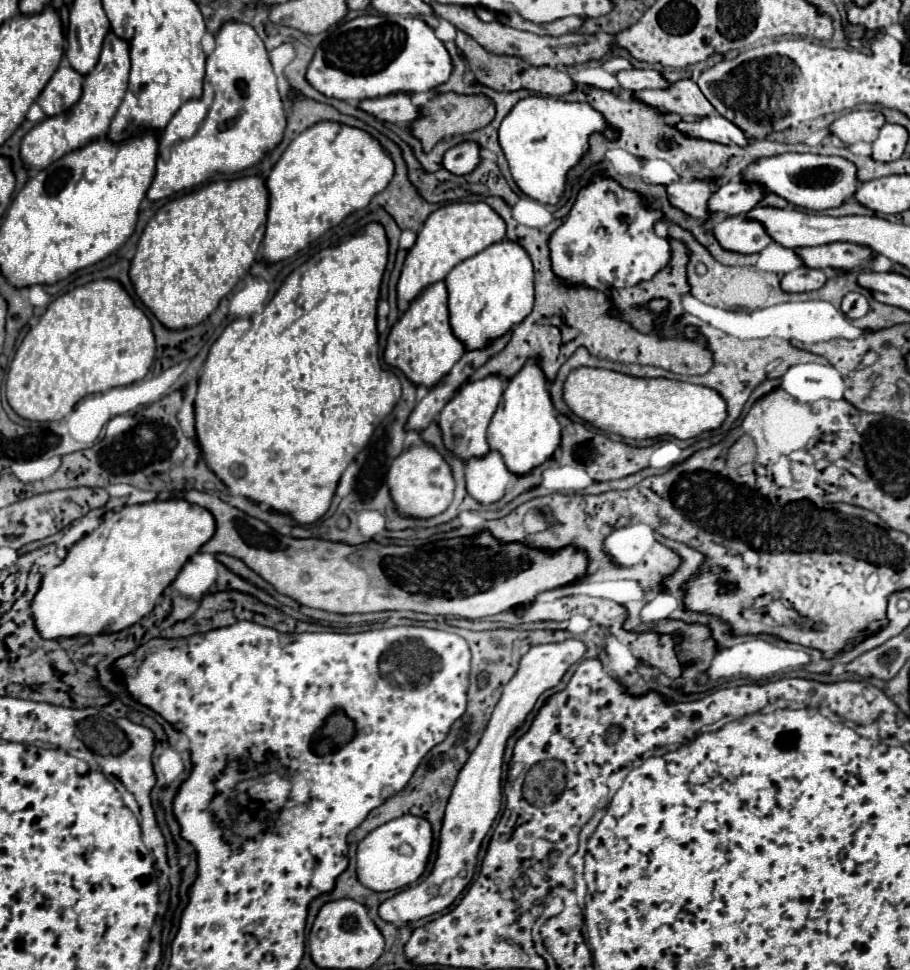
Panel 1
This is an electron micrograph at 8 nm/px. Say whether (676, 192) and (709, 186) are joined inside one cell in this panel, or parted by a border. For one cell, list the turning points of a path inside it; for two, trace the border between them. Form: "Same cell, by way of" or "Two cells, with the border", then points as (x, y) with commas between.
Same cell, by way of (692, 188)

